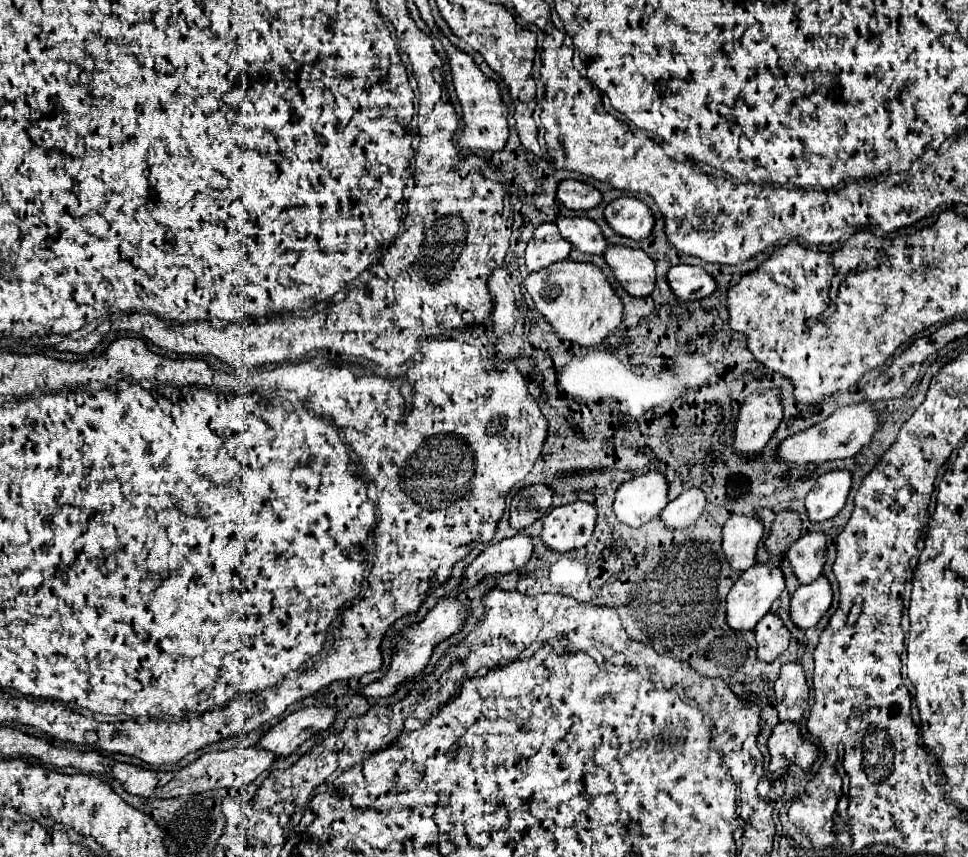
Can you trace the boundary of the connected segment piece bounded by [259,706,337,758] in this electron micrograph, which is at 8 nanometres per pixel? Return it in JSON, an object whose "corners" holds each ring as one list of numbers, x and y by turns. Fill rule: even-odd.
{"corners":[[309,706,301,708,281,722,277,722,259,742,259,746,265,746,265,750,273,750,277,756,285,758,293,754,305,740,311,738,311,734,329,730,335,722,337,710,333,706]]}

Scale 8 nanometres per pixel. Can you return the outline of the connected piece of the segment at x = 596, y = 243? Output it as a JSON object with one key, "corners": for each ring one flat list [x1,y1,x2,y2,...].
{"corners":[[569,216,557,220,559,232,563,238,567,238,577,250,587,254,599,254,603,256,607,250,607,240,601,232,601,228,587,216]]}

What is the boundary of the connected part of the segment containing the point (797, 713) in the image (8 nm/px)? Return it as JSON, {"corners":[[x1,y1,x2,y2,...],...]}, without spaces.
{"corners":[[791,662,781,668,779,678,775,680,775,696,777,696,779,720,799,722,809,700,809,686,801,664]]}

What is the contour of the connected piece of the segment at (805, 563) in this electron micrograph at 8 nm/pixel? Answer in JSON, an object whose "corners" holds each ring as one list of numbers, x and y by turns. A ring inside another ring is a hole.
{"corners":[[823,532,803,534,787,550,787,556,799,584,817,580,817,576,823,574,823,564,827,560,827,534]]}

